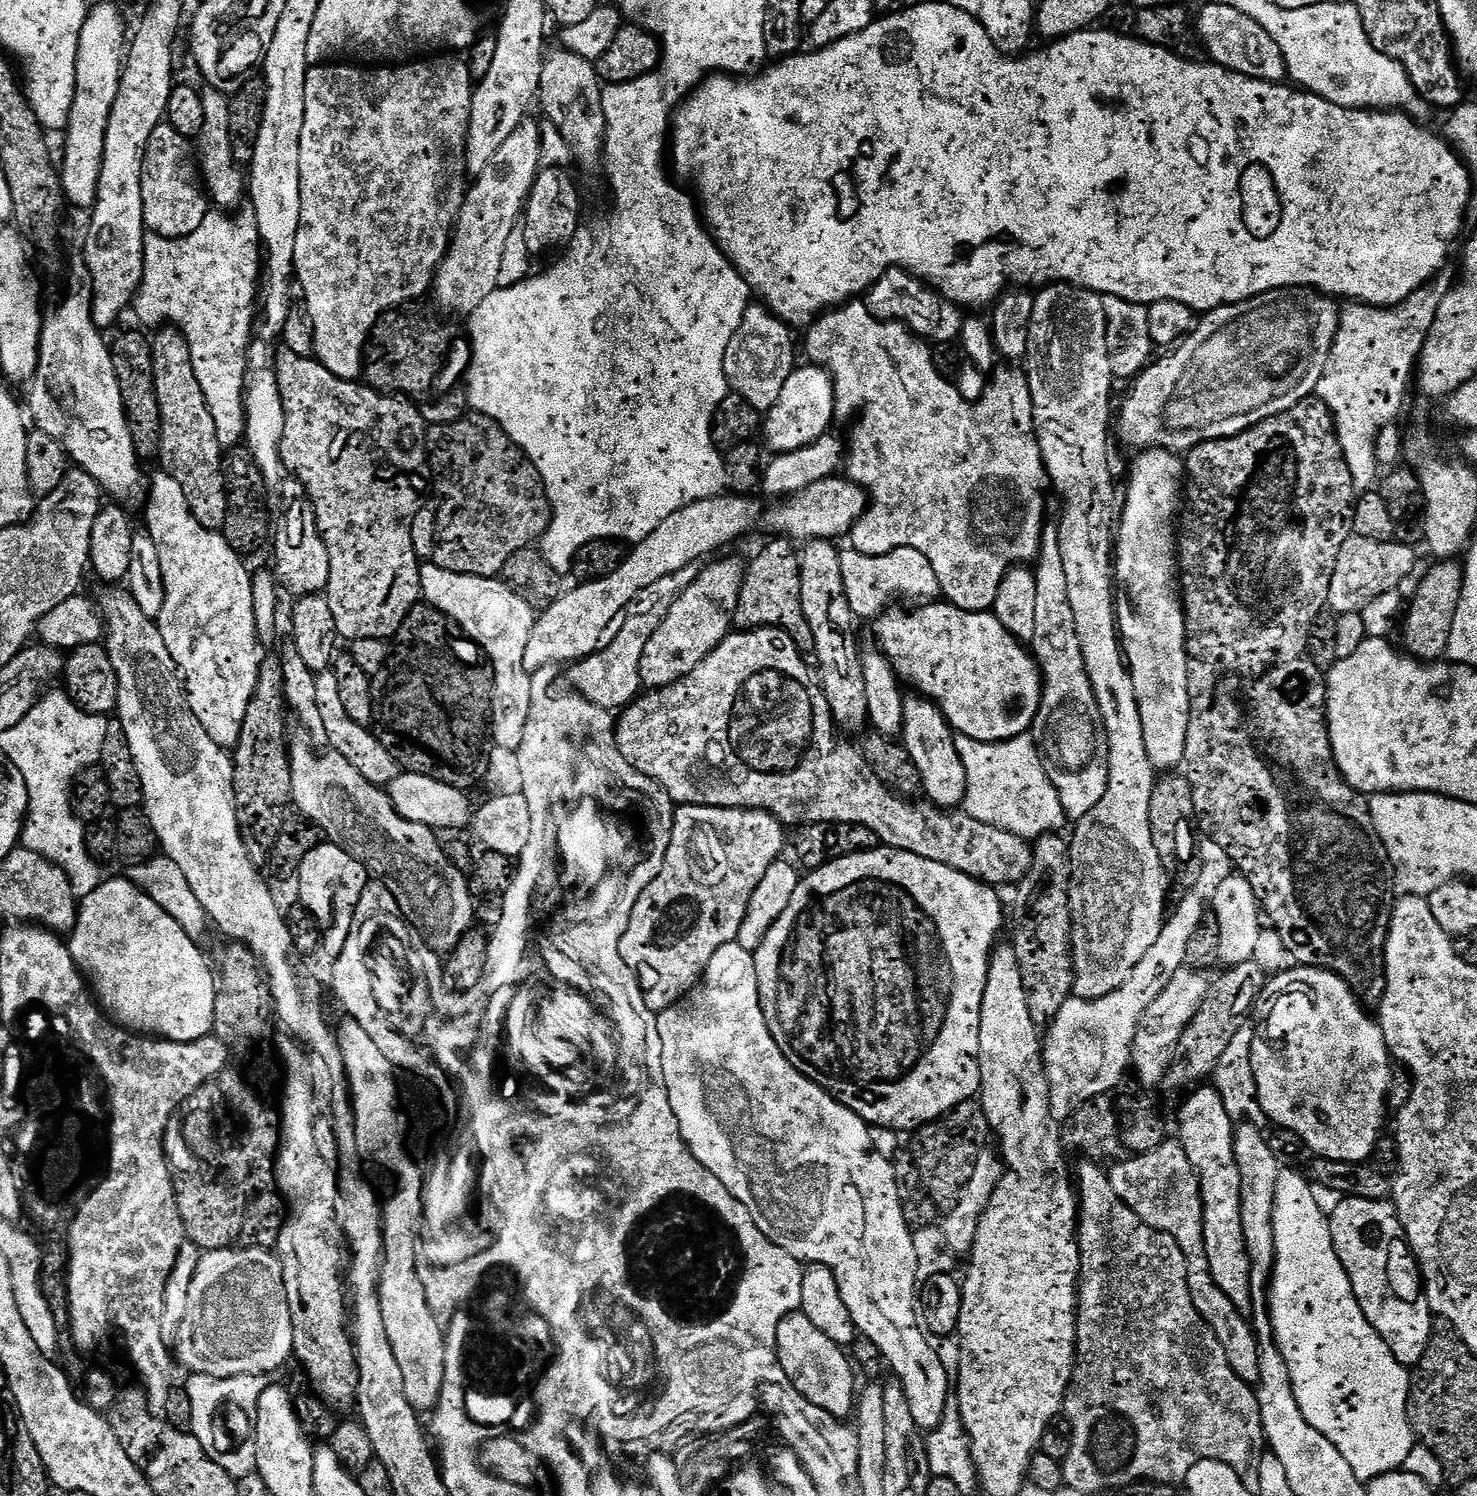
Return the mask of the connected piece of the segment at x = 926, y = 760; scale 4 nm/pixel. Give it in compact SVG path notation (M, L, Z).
M919 694L909 695L905 699L902 743L910 758L914 758L914 766L918 766L922 792L927 803L945 810L959 809L963 805L966 792L966 766L962 766L956 737L957 733L953 732L948 719L931 700Z

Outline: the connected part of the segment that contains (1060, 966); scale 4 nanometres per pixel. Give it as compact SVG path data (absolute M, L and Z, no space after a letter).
M1060 834L1039 836L1032 844L1032 865L1024 879L1015 885L1016 905L1010 908L1010 943L1018 954L1018 970L1022 970L1022 990L1026 990L1026 1006L1030 1006L1030 1018L1037 1026L1047 1026L1062 1008L1072 992L1072 911L1068 905L1069 841Z

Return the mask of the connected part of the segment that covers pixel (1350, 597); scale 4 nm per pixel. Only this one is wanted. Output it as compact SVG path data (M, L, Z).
M1352 534L1349 535L1348 540L1342 546L1342 550L1338 554L1338 558L1336 559L1336 565L1334 566L1334 570L1332 571L1332 577L1330 578L1330 586L1328 587L1328 591L1326 593L1326 604L1330 609L1333 608L1333 613L1339 614L1341 612L1360 612L1369 604L1370 602L1374 602L1374 598L1378 598L1378 594L1386 594L1387 592L1391 592L1393 590L1399 589L1401 586L1400 583L1403 582L1404 579L1407 578L1408 575L1411 574L1412 571L1416 568L1416 551L1417 549L1410 544L1398 544L1393 542L1392 540L1387 540L1386 542L1374 542L1370 538L1362 538L1361 536Z

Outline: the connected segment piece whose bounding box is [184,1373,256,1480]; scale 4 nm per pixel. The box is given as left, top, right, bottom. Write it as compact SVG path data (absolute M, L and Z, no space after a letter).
M193 1373L189 1375L184 1391L190 1398L191 1404L191 1426L190 1432L198 1438L202 1448L212 1461L218 1462L227 1473L233 1476L233 1479L239 1480L247 1474L253 1473L256 1464L256 1445L251 1441L250 1428L244 1424L232 1424L226 1420L220 1422L218 1410L223 1402L229 1400L231 1405L236 1408L242 1405L240 1395L240 1376L233 1376L230 1379L215 1380L212 1376L198 1375Z

